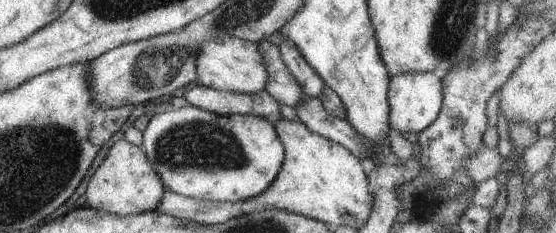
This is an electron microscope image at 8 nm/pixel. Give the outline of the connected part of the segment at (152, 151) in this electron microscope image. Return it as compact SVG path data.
M192 105L158 115L151 113L141 147L166 191L202 202L234 203L254 198L274 182L284 162L284 147L270 120L248 114L220 116Z

